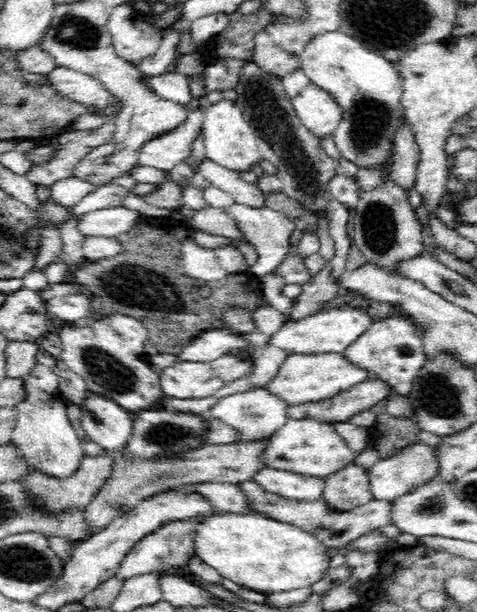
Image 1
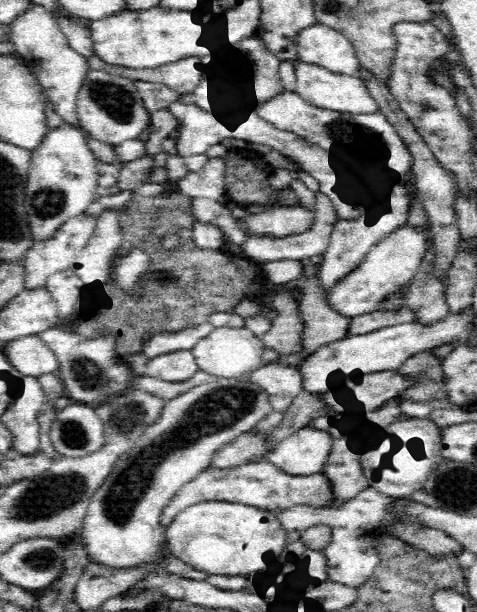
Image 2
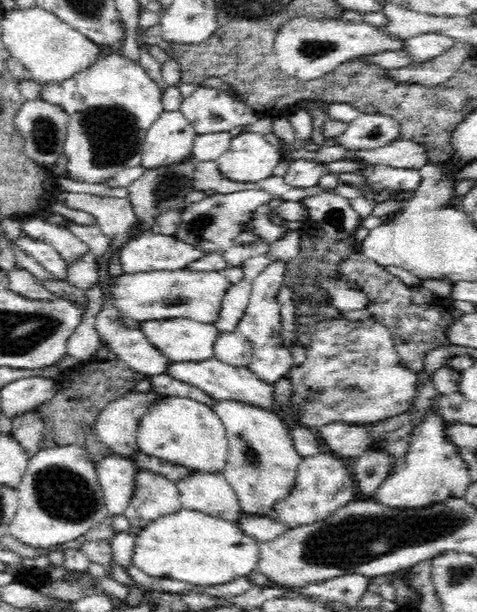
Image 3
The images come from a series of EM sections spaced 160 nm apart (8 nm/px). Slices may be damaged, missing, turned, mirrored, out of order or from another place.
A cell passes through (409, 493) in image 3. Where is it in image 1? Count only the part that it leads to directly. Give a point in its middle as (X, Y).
(44, 432)

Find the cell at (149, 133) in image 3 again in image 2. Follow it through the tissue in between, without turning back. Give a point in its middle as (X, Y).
(319, 88)

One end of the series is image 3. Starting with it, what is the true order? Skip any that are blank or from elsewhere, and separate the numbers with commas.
3, 1, 2

